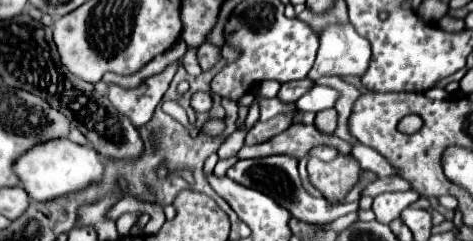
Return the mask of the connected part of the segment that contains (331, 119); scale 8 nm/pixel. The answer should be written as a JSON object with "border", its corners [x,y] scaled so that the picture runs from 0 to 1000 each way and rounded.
{"border":[[[687,452],[668,473],[664,519],[687,556],[704,556],[712,527],[712,465],[708,452]]]}

